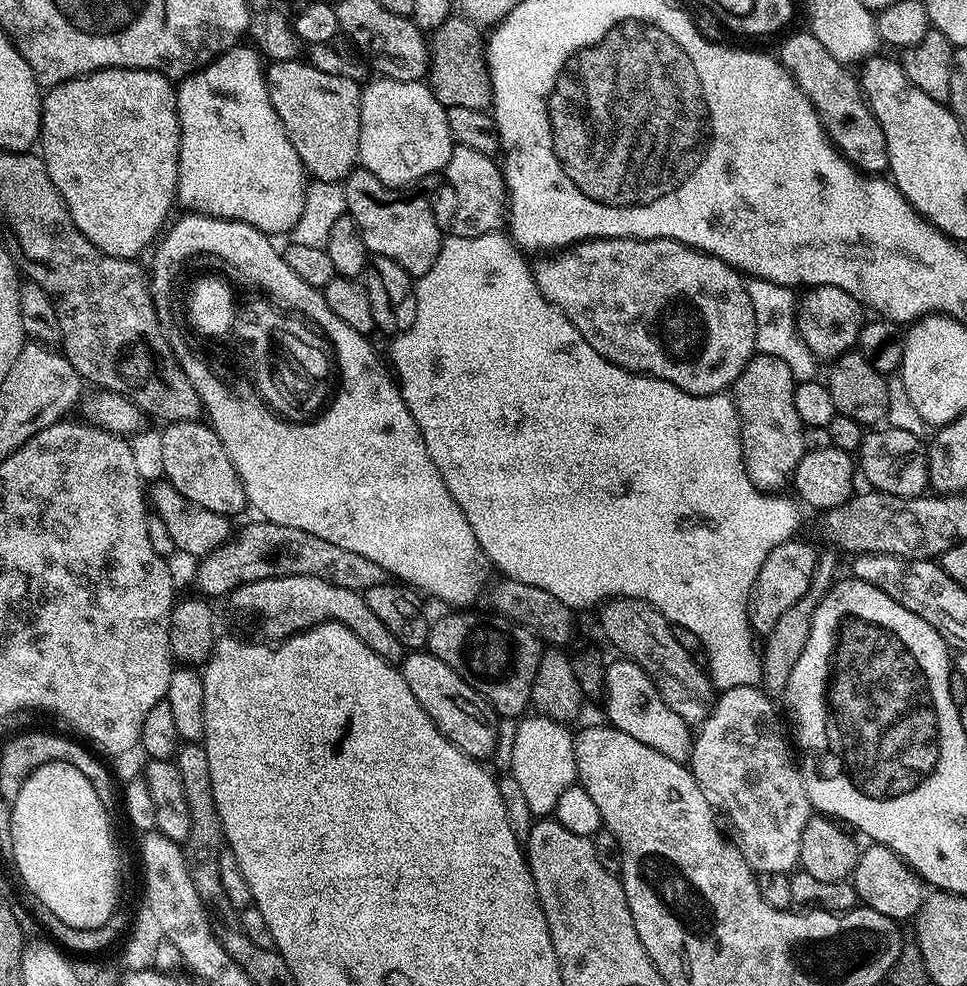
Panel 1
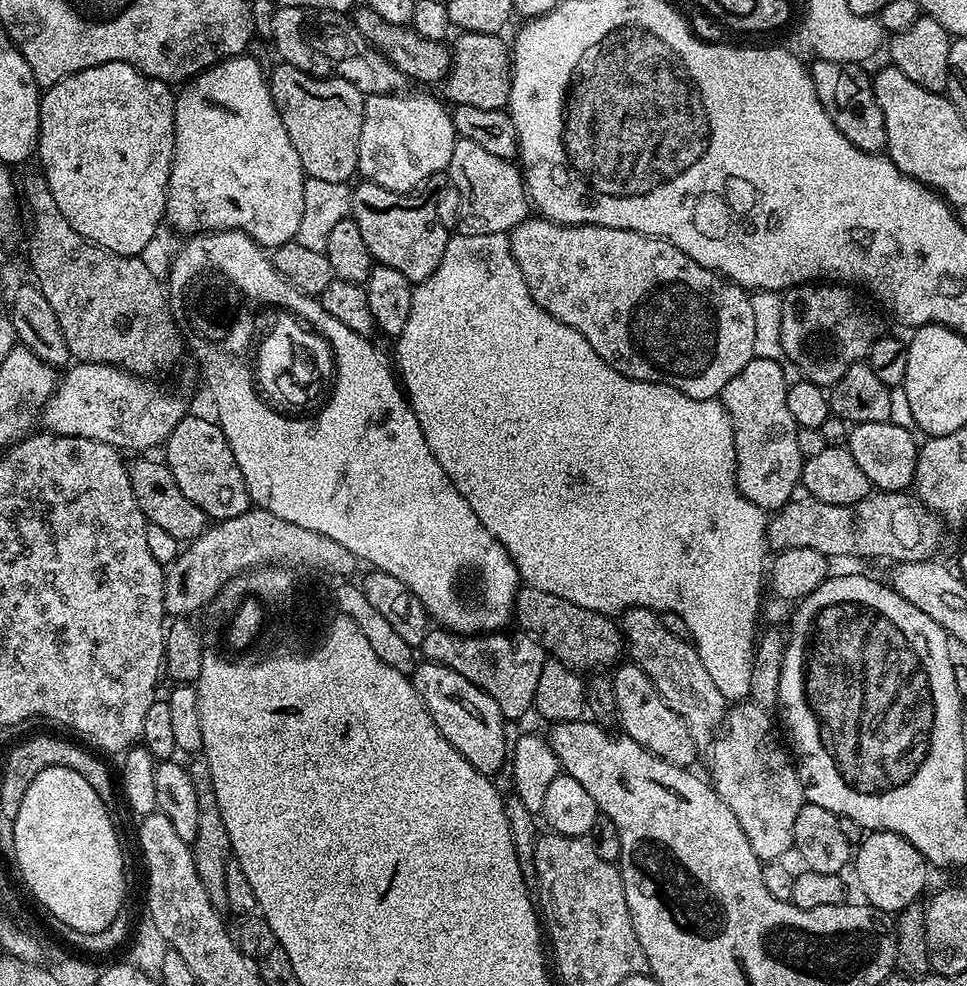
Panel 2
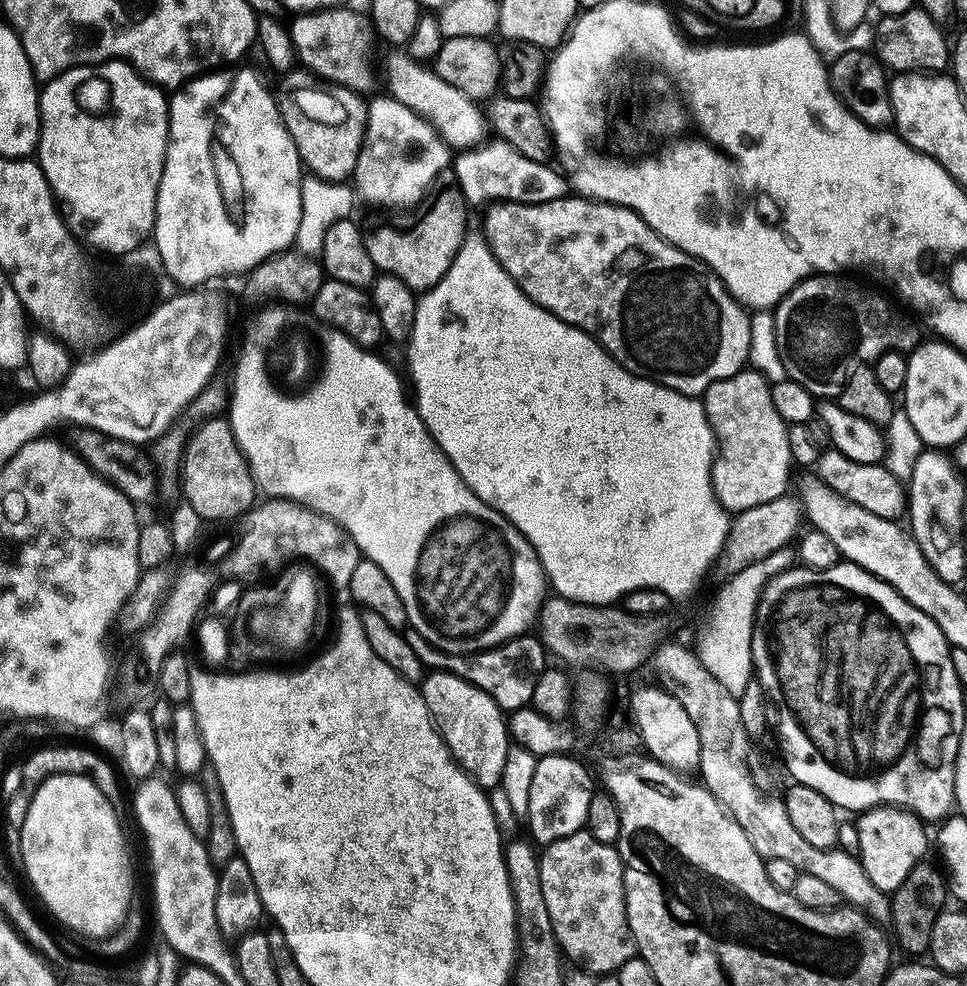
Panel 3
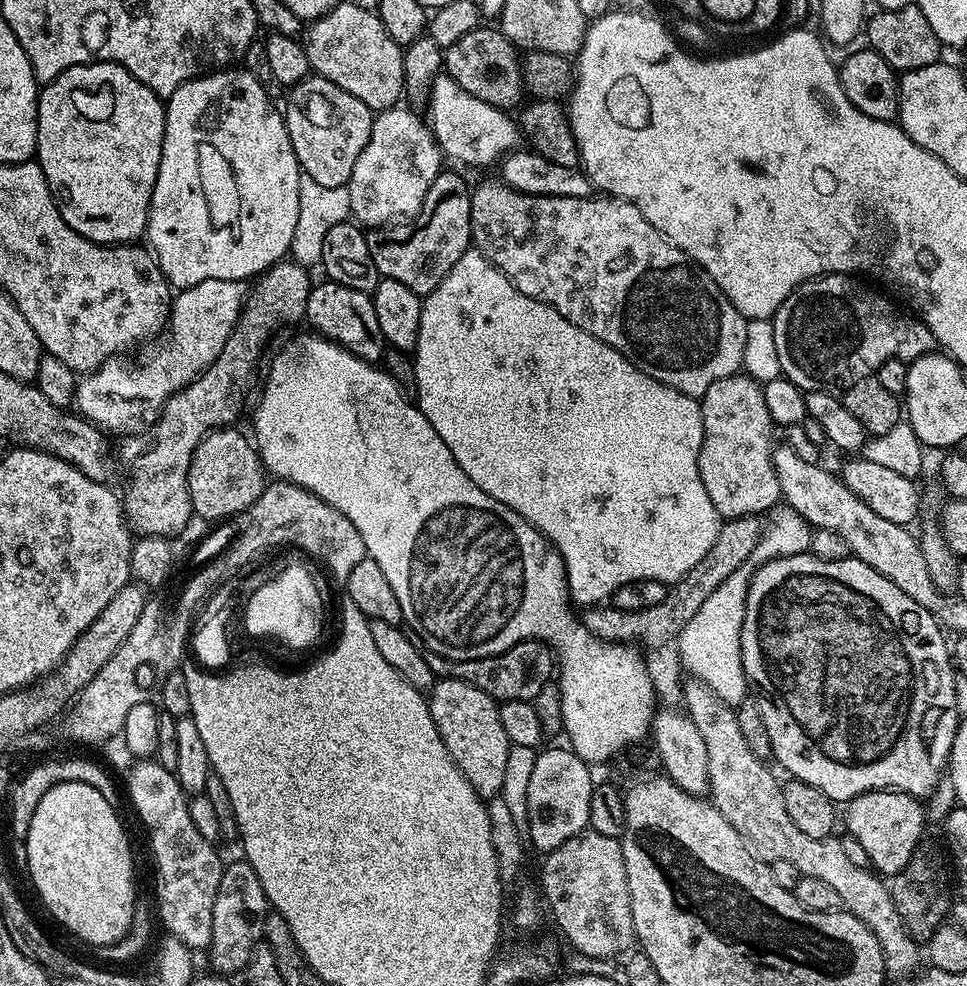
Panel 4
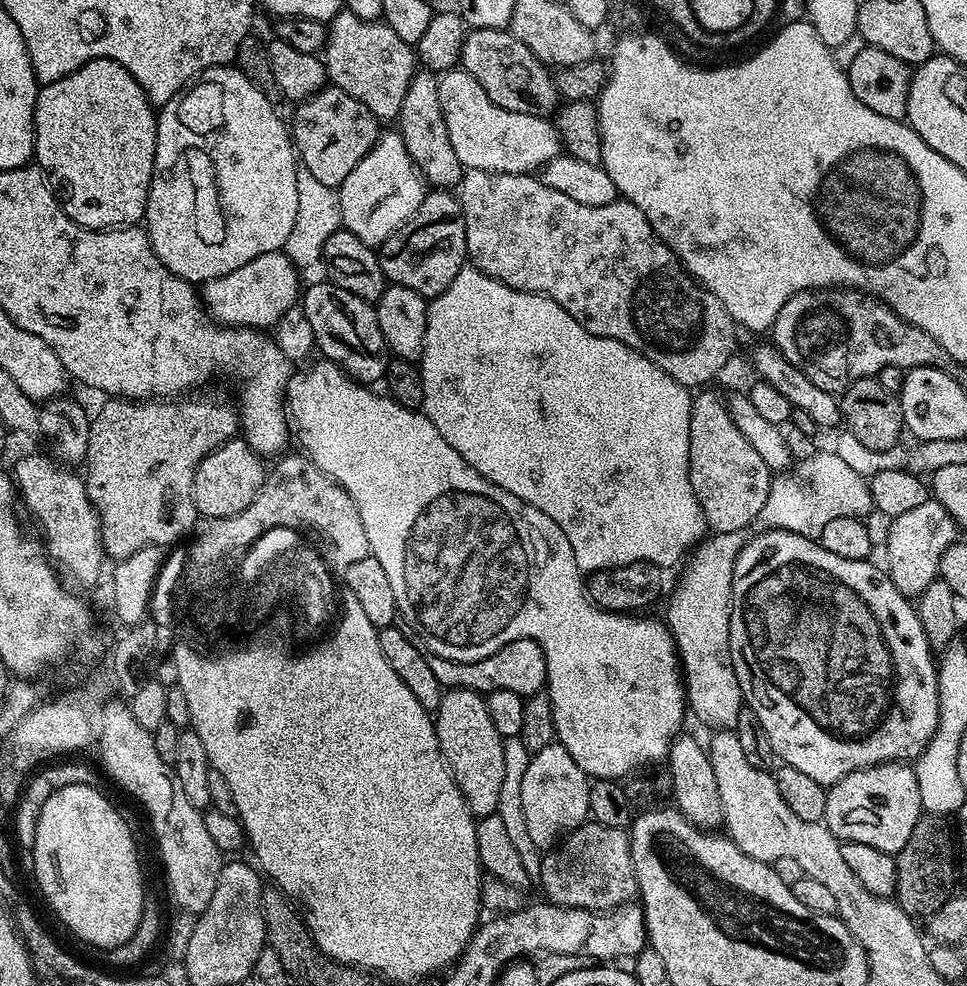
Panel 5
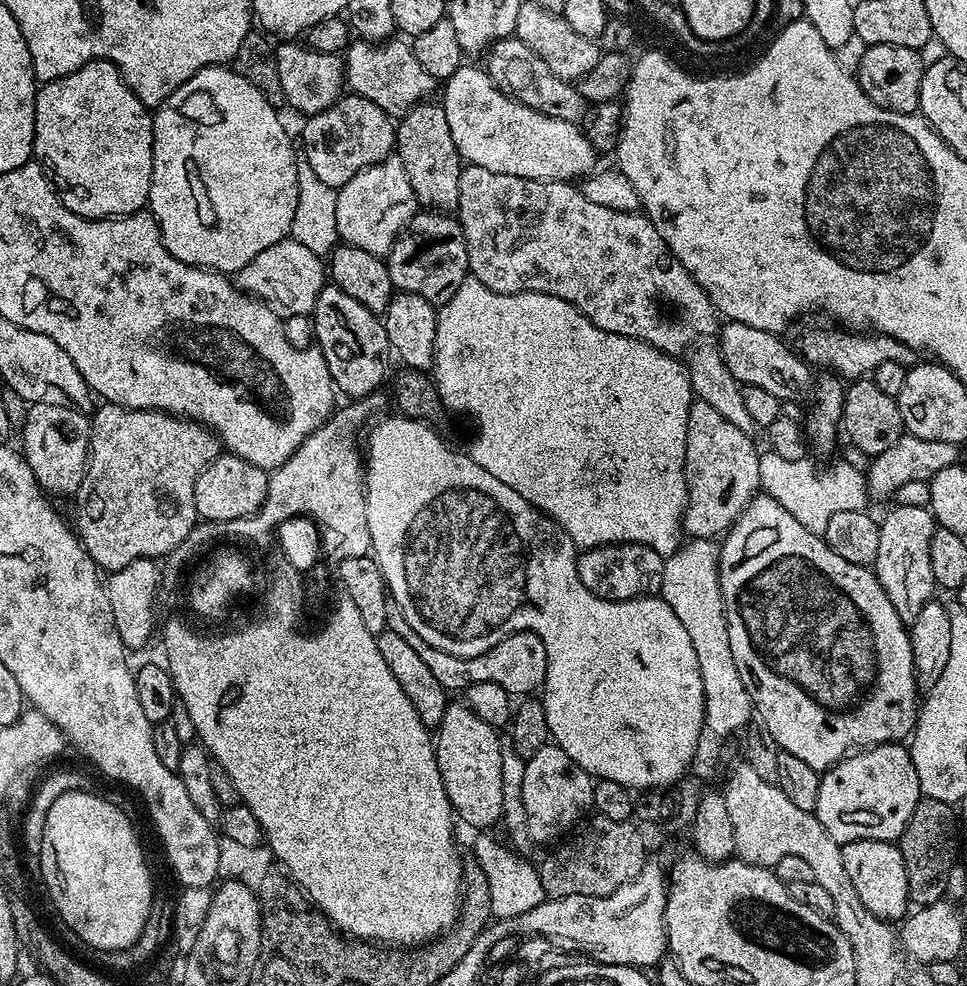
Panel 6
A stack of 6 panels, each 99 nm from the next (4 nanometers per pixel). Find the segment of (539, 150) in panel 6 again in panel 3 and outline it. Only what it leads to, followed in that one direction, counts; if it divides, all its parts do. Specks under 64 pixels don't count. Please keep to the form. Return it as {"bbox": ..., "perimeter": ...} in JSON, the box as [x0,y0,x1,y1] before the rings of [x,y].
{"bbox":[384,50,486,150],"perimeter":[[[392,50],[384,60],[384,80],[388,83],[387,95],[402,102],[419,116],[423,116],[440,133],[440,137],[452,150],[471,148],[485,139],[486,118],[478,109],[477,101],[472,100],[462,90],[442,82],[438,74],[419,60],[413,60],[404,50]]]}

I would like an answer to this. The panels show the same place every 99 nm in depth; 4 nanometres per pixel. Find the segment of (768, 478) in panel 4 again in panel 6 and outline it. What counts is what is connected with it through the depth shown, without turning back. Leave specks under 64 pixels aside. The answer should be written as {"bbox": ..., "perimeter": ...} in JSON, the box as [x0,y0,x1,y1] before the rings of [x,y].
{"bbox":[682,399,761,540],"perimeter":[[[693,399],[688,415],[688,437],[684,455],[684,479],[688,481],[688,497],[684,505],[682,528],[698,540],[720,538],[746,510],[752,497],[761,491],[760,457],[752,445],[753,437],[738,430],[734,422],[726,422],[714,406]]]}

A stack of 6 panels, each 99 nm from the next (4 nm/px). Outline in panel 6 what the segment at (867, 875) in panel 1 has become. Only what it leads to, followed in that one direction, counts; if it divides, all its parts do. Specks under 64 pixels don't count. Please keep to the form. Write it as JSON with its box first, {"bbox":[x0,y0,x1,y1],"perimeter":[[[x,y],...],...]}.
{"bbox":[814,742,921,845],"perimeter":[[[900,742],[874,744],[870,748],[853,751],[843,760],[836,761],[821,775],[814,815],[817,822],[826,830],[826,834],[830,834],[830,838],[834,838],[838,845],[852,843],[855,840],[896,842],[906,830],[906,822],[910,822],[910,814],[914,814],[921,799],[918,770],[914,770],[911,751]]]}

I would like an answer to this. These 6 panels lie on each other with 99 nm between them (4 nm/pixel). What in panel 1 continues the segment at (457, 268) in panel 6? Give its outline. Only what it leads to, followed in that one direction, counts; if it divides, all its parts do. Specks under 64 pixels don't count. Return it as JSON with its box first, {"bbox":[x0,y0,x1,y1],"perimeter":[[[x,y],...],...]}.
{"bbox":[342,166,442,278],"perimeter":[[[362,166],[353,168],[342,183],[347,215],[358,222],[362,242],[366,242],[369,253],[390,258],[390,262],[398,262],[398,266],[402,266],[402,270],[406,270],[413,278],[424,276],[426,270],[434,266],[434,258],[438,258],[442,239],[440,224],[436,221],[436,212],[431,202],[416,192],[389,188]]]}

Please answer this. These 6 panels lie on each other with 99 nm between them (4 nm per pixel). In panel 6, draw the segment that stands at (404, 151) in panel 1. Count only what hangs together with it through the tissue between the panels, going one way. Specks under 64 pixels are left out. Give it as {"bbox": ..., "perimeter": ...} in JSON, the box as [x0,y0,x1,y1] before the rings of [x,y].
{"bbox":[336,154,418,258],"perimeter":[[[396,154],[354,174],[350,182],[338,189],[336,201],[340,240],[350,246],[358,246],[358,250],[370,250],[370,254],[381,258],[387,257],[400,231],[407,226],[418,208],[406,169]]]}

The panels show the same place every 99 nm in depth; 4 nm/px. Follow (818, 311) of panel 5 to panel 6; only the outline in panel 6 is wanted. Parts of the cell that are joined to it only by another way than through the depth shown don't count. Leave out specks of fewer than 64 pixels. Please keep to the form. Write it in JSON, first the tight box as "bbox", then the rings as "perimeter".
{"bbox":[799,326,917,382],"perimeter":[[[840,326],[835,327],[808,328],[801,334],[801,349],[799,348],[799,351],[809,365],[817,366],[816,364],[821,364],[822,367],[829,368],[832,371],[829,373],[851,382],[867,377],[875,368],[882,366],[882,362],[902,362],[905,366],[917,363],[917,349],[898,342],[893,336],[861,334],[856,330],[845,330]]]}

